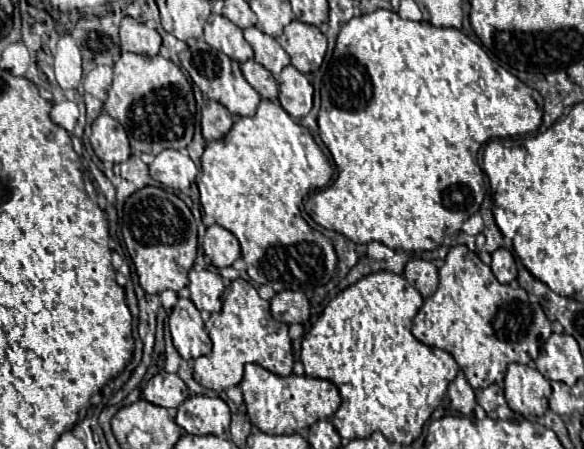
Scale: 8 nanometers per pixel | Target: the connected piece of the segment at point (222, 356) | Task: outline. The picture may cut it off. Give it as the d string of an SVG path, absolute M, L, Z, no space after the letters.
M245 279L231 281L223 291L223 309L211 315L207 321L207 333L213 343L213 351L195 359L195 381L213 391L225 391L239 385L243 379L245 363L257 363L275 375L291 375L293 371L293 349L287 335L287 325L273 319L269 301L261 299L257 289Z

